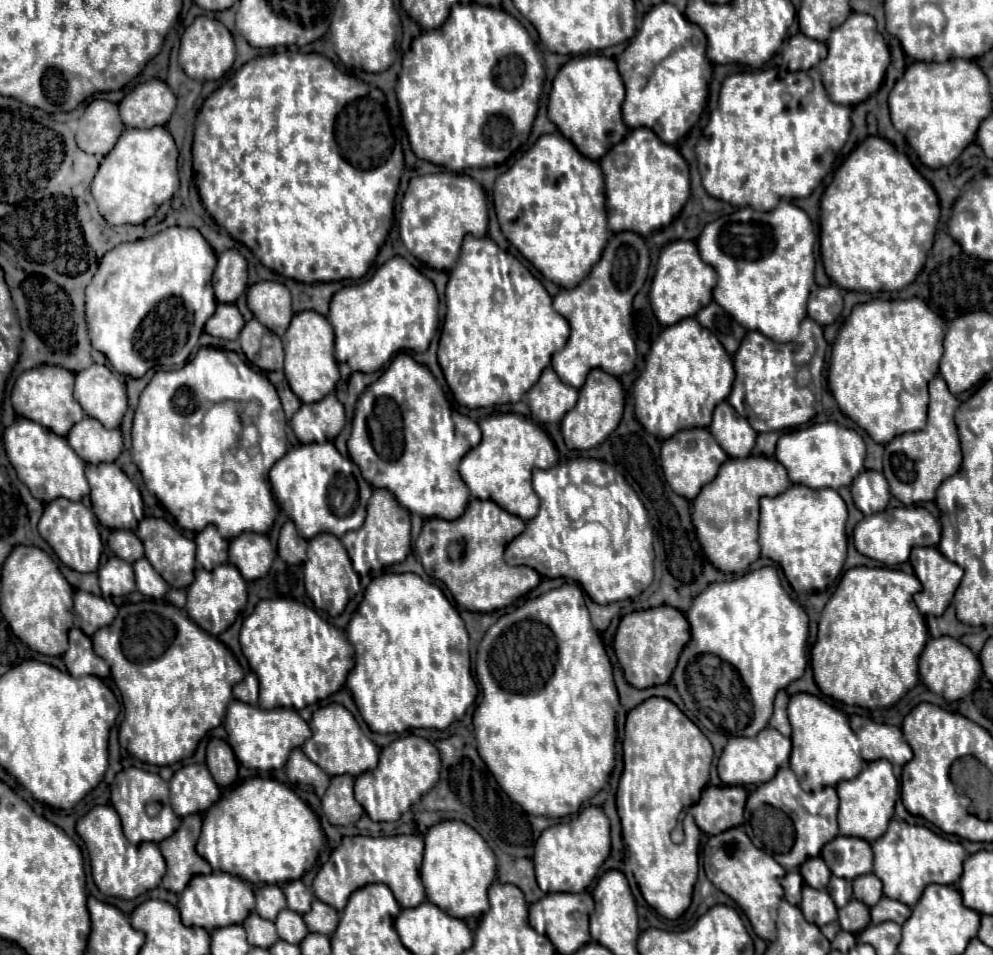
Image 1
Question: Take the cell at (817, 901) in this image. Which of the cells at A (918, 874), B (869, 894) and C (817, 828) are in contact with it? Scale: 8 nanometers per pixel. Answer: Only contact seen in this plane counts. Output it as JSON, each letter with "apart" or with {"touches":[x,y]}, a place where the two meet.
{"A":"apart","B":"apart","C":"apart"}

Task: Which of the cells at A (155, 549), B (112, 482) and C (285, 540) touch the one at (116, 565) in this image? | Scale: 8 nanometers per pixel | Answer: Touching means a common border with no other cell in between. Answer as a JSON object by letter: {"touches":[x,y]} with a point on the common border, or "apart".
{"A":"apart","B":"apart","C":"apart"}

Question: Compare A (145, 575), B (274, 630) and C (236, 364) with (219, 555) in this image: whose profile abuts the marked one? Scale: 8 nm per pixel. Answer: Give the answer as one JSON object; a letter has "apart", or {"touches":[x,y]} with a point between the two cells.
{"A":"apart","B":"apart","C":{"touches":[216,529]}}

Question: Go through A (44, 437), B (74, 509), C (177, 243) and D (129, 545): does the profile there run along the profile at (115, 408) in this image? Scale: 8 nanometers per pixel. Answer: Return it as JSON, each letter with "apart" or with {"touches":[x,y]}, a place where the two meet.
{"A":"apart","B":"apart","C":{"touches":[114,370]},"D":"apart"}

